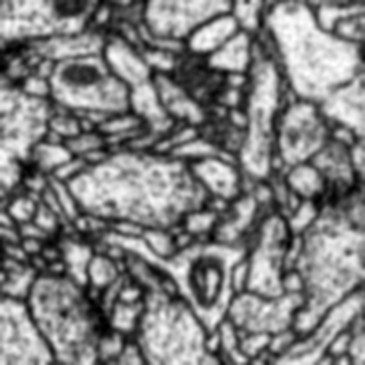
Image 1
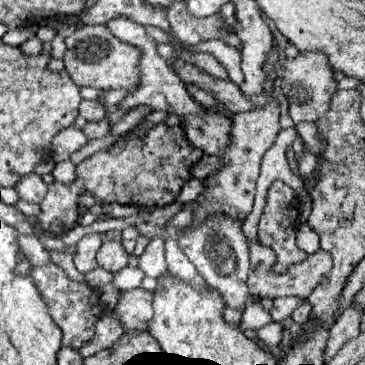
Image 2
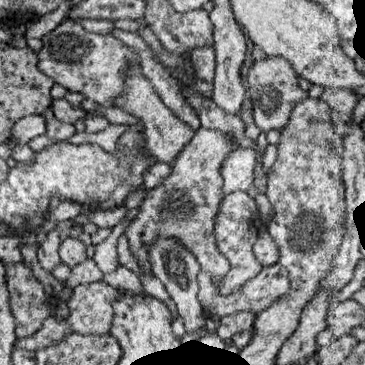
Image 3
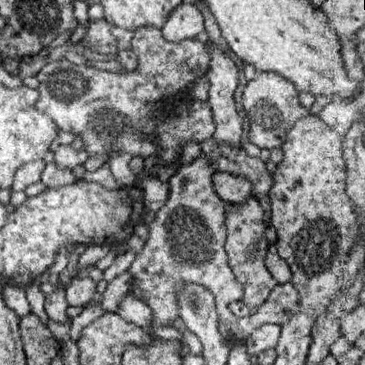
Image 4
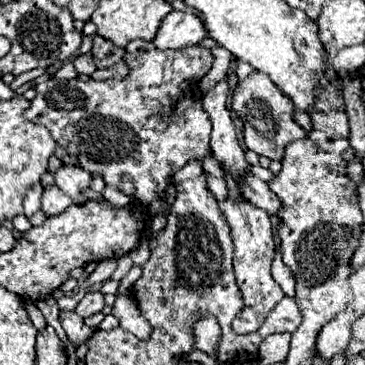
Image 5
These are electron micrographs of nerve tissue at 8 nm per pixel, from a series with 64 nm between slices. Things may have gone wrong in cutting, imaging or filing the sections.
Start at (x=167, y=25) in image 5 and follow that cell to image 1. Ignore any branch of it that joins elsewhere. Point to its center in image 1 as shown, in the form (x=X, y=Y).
(x=212, y=35)

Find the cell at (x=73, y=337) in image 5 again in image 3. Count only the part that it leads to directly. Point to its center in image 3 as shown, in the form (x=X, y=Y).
(x=48, y=257)

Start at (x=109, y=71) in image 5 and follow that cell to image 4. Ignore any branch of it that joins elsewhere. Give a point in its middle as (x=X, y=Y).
(x=127, y=57)

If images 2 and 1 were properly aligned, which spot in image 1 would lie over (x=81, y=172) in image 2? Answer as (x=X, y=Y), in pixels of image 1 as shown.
(x=63, y=189)

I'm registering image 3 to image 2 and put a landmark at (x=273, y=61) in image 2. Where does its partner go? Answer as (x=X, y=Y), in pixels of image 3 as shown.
(x=244, y=69)

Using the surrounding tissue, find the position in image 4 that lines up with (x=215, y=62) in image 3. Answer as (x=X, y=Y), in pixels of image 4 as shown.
(x=208, y=92)

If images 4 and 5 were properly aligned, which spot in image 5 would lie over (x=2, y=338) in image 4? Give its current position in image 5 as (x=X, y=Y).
(x=17, y=341)

